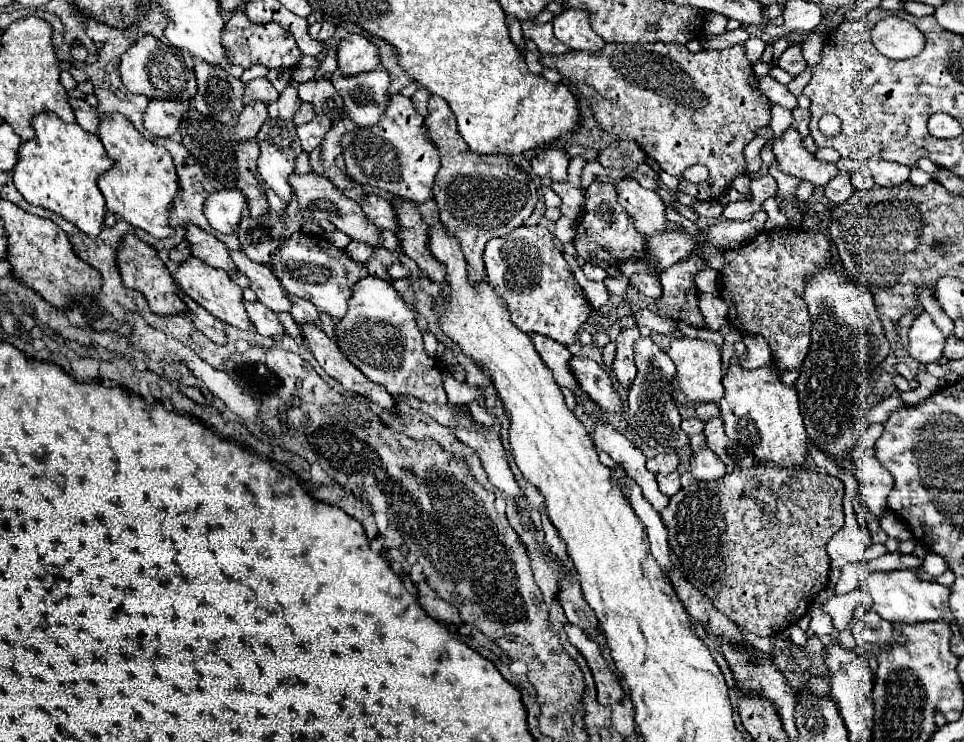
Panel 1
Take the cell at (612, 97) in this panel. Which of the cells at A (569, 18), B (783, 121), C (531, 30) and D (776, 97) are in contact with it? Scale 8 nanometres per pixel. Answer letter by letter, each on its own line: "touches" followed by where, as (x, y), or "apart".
A: touches (588, 50)
B: touches (770, 114)
C: touches (553, 53)
D: touches (764, 94)

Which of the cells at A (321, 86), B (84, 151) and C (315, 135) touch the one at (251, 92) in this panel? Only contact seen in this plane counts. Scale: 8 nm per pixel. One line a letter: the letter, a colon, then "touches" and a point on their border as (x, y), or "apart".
A: apart
B: apart
C: apart

